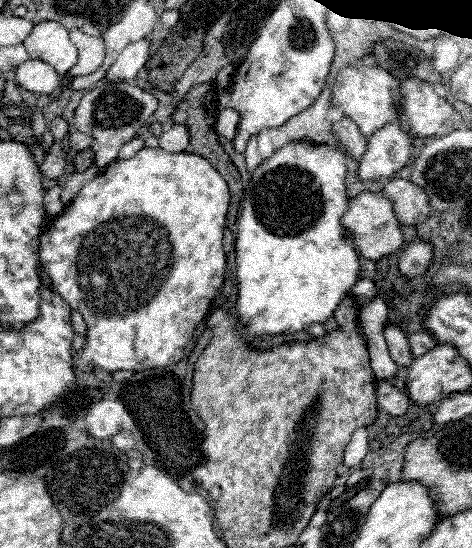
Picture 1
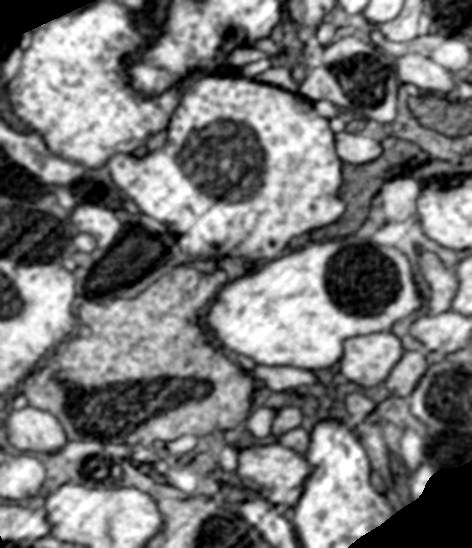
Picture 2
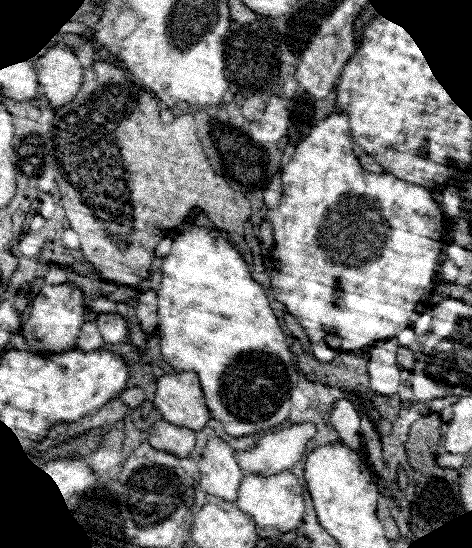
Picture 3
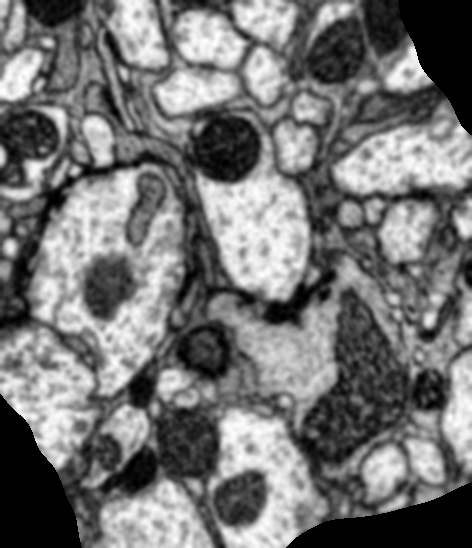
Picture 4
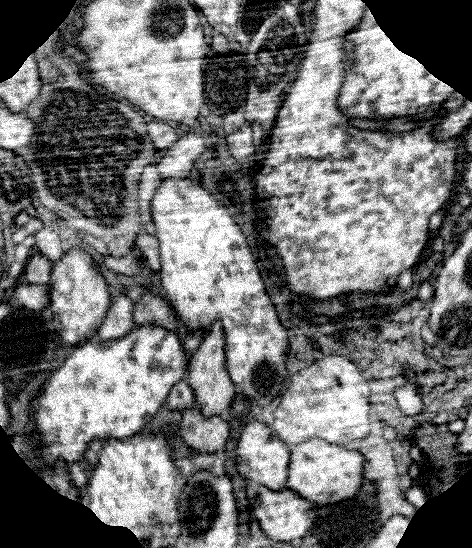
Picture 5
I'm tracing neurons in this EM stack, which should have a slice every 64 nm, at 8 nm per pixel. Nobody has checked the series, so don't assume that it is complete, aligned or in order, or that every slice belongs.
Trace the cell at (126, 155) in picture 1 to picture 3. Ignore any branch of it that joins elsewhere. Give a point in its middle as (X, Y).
(420, 326)

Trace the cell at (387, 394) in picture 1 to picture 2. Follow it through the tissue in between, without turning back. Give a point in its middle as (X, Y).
(228, 461)

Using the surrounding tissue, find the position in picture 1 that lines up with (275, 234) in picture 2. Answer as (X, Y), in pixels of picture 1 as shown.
(210, 252)

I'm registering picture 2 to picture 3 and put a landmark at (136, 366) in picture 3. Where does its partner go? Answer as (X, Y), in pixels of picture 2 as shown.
(323, 395)

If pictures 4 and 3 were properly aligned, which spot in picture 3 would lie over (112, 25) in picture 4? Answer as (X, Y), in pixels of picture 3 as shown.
(371, 494)

